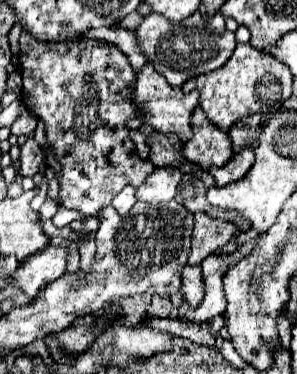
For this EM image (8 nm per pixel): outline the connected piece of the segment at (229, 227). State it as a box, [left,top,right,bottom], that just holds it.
[188,212,237,266]

